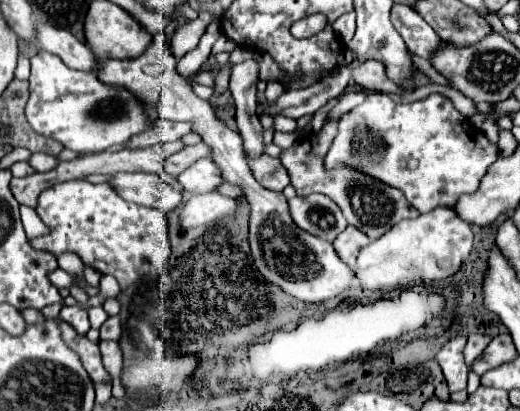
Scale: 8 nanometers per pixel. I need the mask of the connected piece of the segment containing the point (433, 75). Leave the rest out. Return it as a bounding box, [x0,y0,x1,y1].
[412,54,450,87]

